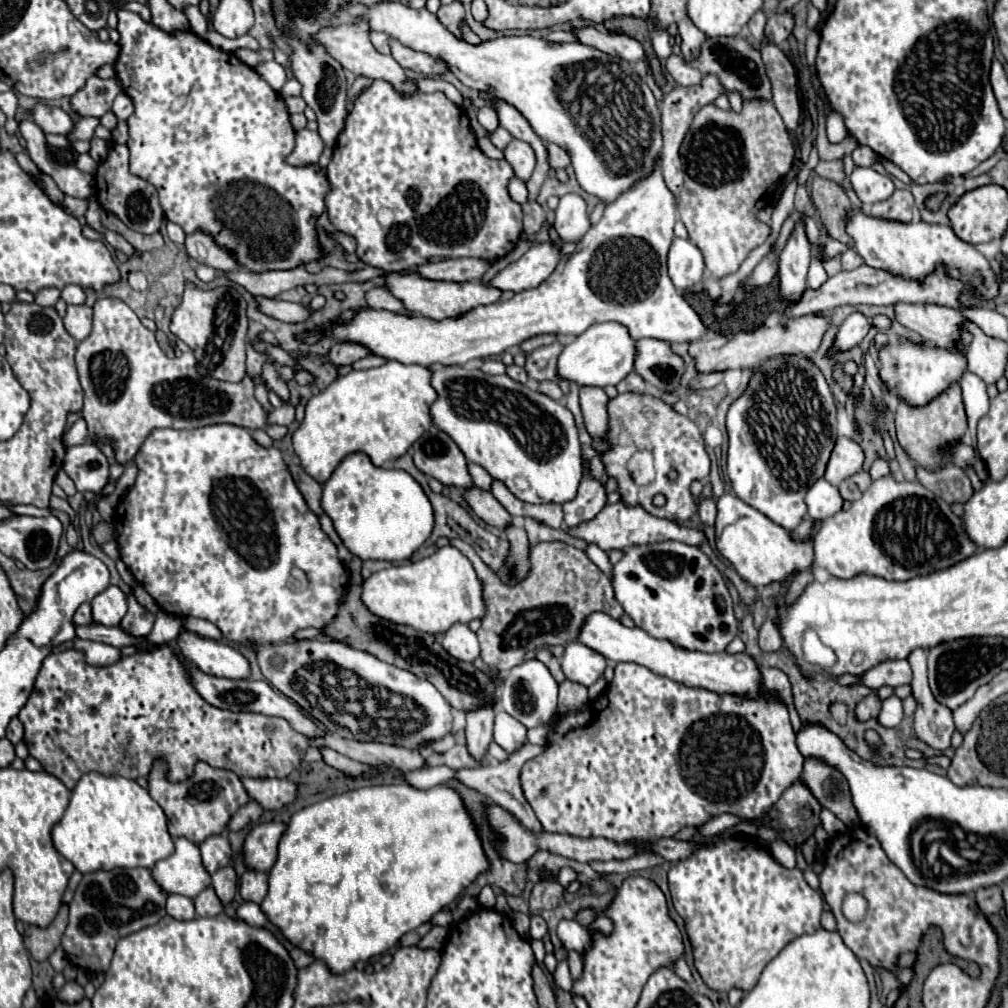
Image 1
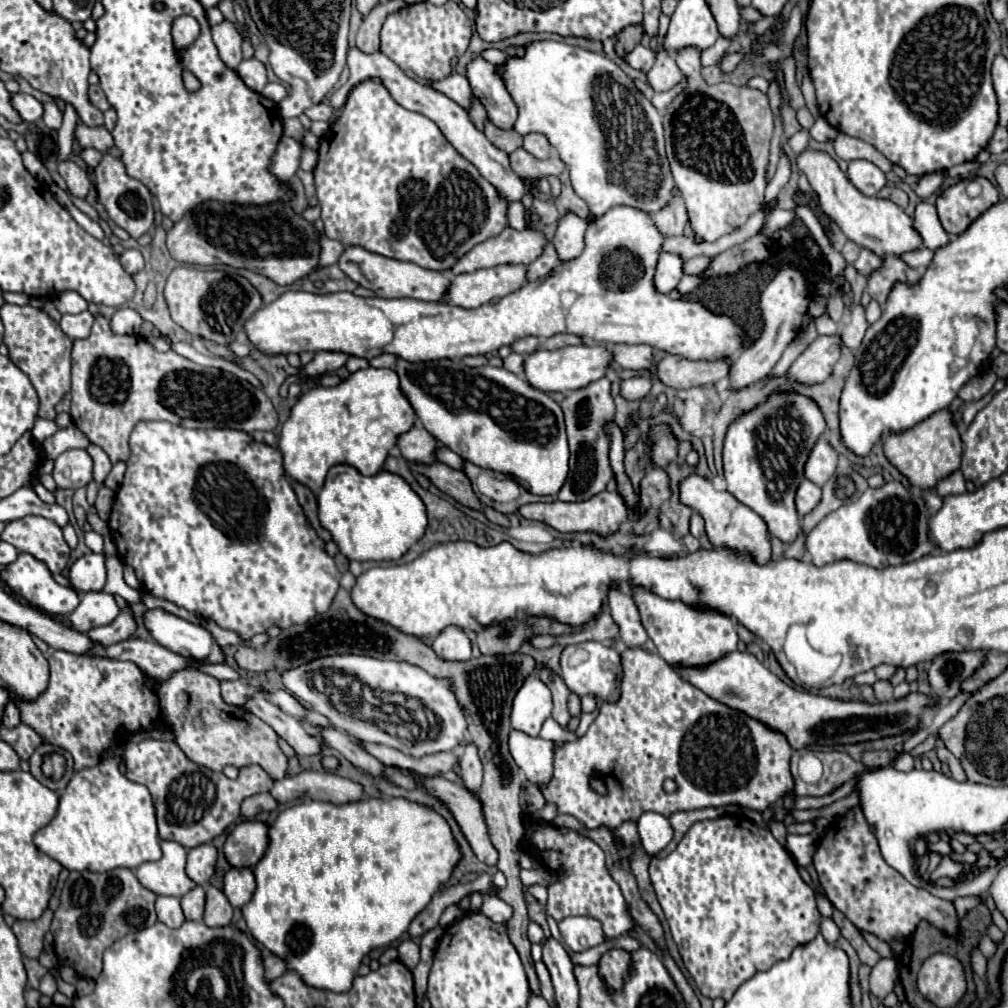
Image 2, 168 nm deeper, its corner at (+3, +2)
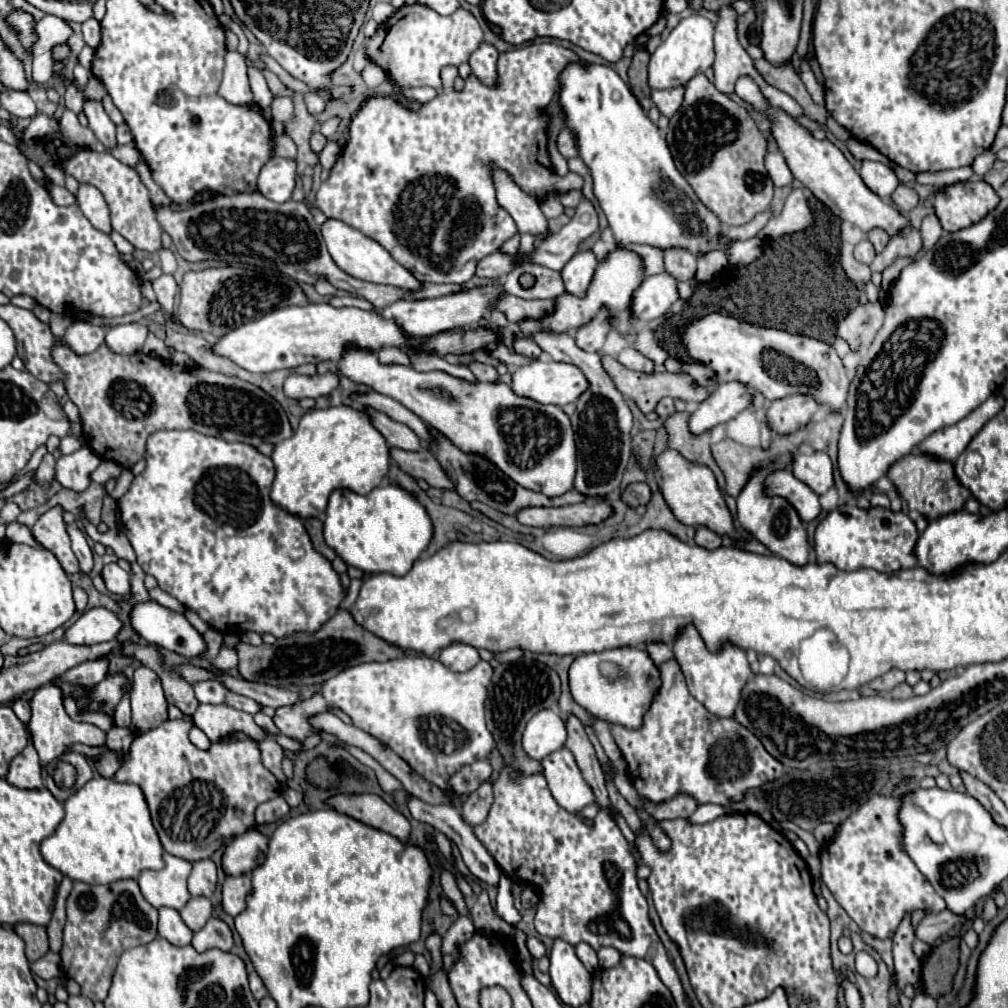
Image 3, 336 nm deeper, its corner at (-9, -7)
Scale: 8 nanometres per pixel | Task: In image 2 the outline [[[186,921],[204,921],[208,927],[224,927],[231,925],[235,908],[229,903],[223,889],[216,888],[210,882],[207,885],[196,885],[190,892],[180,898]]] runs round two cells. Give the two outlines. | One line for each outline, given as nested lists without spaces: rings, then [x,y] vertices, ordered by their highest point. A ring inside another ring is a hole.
[[[210,882],[205,887],[206,906],[203,921],[208,927],[224,927],[231,925],[235,908],[229,903],[223,889],[216,888]]]
[[[196,885],[180,898],[186,921],[203,921],[206,906],[206,893],[203,885]]]

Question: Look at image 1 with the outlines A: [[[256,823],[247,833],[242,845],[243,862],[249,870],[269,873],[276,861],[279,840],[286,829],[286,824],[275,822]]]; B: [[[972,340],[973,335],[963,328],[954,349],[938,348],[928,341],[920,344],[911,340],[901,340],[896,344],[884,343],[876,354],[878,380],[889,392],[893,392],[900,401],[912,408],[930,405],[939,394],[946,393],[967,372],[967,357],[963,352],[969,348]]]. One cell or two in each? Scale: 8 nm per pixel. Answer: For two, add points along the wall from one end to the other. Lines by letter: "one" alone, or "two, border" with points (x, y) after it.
A: one
B: one

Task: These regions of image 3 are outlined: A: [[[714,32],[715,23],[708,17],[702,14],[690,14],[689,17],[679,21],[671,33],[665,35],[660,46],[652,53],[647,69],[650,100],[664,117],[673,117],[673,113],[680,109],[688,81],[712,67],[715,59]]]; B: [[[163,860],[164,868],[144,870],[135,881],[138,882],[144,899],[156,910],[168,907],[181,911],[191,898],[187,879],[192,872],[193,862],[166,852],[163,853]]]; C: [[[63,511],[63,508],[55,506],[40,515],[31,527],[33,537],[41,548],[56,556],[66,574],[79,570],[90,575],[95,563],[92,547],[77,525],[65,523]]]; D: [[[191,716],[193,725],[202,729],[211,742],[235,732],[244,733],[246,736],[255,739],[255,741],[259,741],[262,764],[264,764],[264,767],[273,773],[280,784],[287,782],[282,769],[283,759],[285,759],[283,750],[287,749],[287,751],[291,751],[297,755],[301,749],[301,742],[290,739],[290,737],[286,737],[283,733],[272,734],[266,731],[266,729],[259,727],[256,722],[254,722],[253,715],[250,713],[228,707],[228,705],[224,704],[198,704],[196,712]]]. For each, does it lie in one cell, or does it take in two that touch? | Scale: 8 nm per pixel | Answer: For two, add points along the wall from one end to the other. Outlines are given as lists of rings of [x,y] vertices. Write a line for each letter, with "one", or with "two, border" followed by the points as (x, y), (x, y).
A: two, border (684, 86), (667, 88), (651, 90)
B: one
C: two, border (67, 524), (66, 529), (70, 539), (71, 551), (77, 560), (79, 569)
D: two, border (259, 742), (263, 738), (272, 738), (283, 749)

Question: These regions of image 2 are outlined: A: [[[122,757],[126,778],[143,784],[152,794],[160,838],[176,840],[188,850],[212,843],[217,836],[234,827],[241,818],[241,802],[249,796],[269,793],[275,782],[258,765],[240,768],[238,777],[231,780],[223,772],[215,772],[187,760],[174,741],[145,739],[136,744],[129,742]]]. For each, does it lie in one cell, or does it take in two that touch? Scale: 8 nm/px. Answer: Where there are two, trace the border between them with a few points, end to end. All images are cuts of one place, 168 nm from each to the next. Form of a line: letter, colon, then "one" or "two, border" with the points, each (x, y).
A: one

